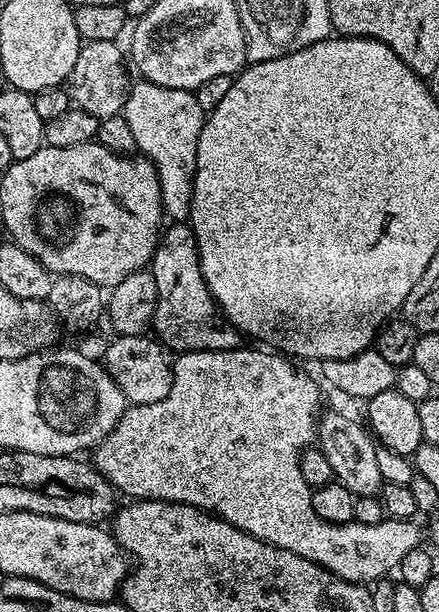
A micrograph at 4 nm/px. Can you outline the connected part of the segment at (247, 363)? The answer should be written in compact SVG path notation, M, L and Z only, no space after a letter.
M238 347L227 351L195 351L194 353L180 354L176 358L177 361L174 360L171 365L173 370L171 391L167 391L167 395L163 399L159 399L159 403L129 405L116 427L92 450L91 464L112 483L118 494L125 496L126 493L126 498L140 499L142 501L170 501L176 505L194 505L197 509L212 513L214 517L222 517L223 520L231 523L239 531L243 531L263 543L286 549L295 555L303 555L303 559L311 559L311 563L323 566L335 576L342 577L344 581L376 583L388 578L390 576L389 572L392 569L394 572L400 566L403 555L407 555L407 551L418 548L422 544L422 526L420 529L419 526L413 525L417 523L412 520L394 521L392 519L384 519L374 525L358 525L356 523L332 525L323 519L319 519L319 515L315 515L313 490L309 488L308 483L303 479L301 453L310 448L317 440L317 423L323 413L323 408L321 409L322 386L316 380L313 382L307 374L300 373L293 366L296 364L288 356L276 351L266 351L261 347L253 347L257 349L245 348Z

